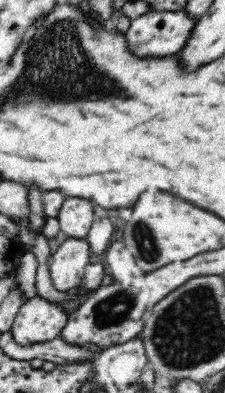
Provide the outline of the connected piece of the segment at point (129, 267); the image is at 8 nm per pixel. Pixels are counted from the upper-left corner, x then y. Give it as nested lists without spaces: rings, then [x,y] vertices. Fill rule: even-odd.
[[[123,242],[110,243],[105,251],[105,262],[107,262],[105,270],[112,276],[115,284],[128,286],[136,276],[143,273]]]

